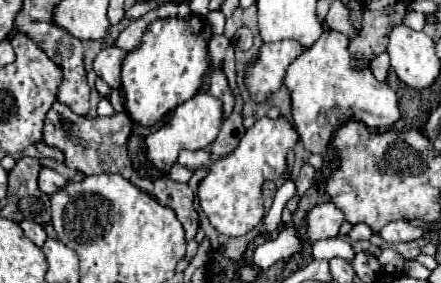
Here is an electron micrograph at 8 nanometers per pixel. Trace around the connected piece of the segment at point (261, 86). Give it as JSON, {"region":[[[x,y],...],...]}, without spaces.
{"region":[[[280,40],[260,48],[260,58],[246,70],[246,86],[256,102],[266,102],[284,82],[286,68],[304,52],[298,42]]]}

